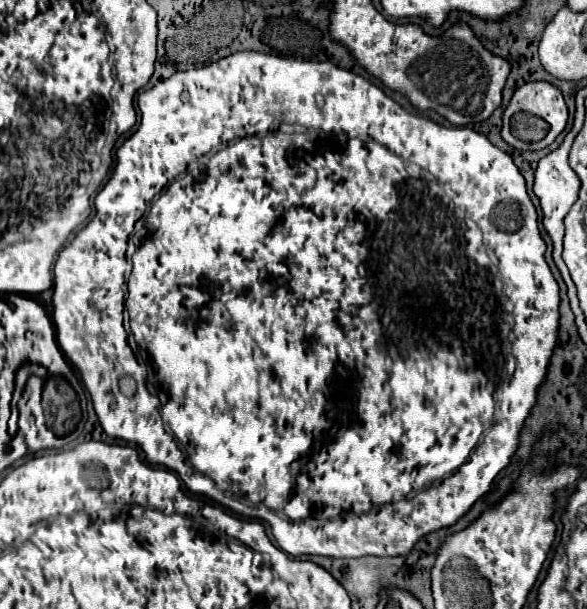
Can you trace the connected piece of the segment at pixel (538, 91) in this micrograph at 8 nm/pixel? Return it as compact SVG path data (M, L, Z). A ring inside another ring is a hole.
M532 80L514 92L508 108L504 110L502 120L504 120L502 138L508 144L512 144L518 150L540 150L540 148L552 144L554 138L564 130L566 120L568 120L568 108L566 108L562 90L558 86L554 86L552 82L546 82L546 80ZM522 110L536 114L550 124L550 130L544 140L524 142L524 140L518 140L516 136L512 136L510 118L512 118L512 114L522 112Z

